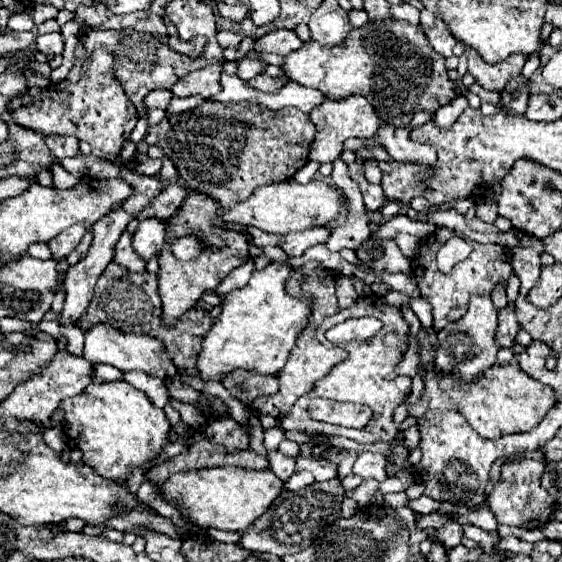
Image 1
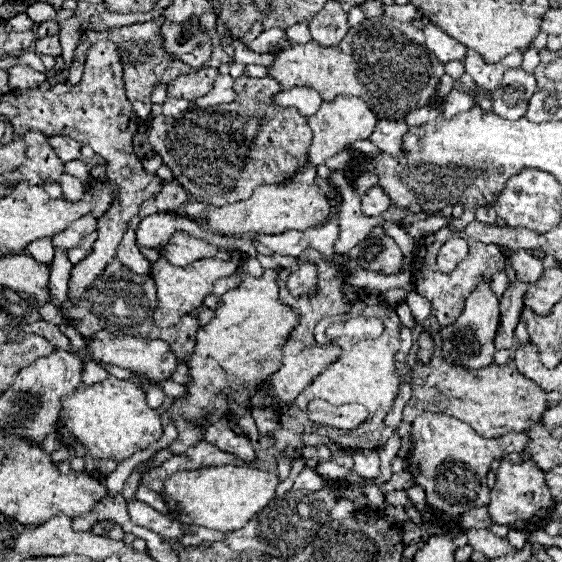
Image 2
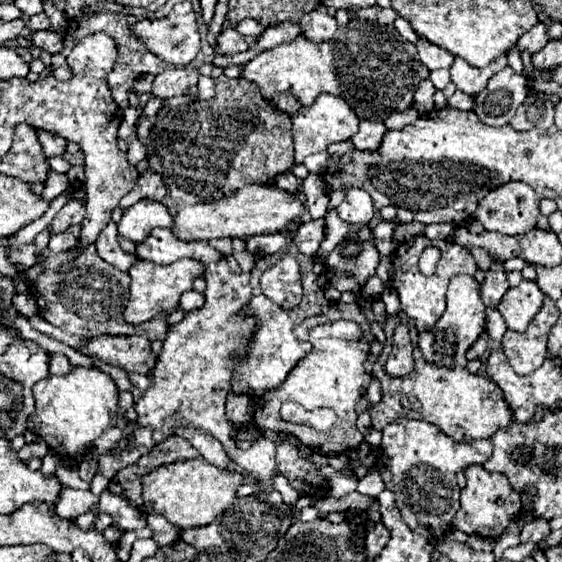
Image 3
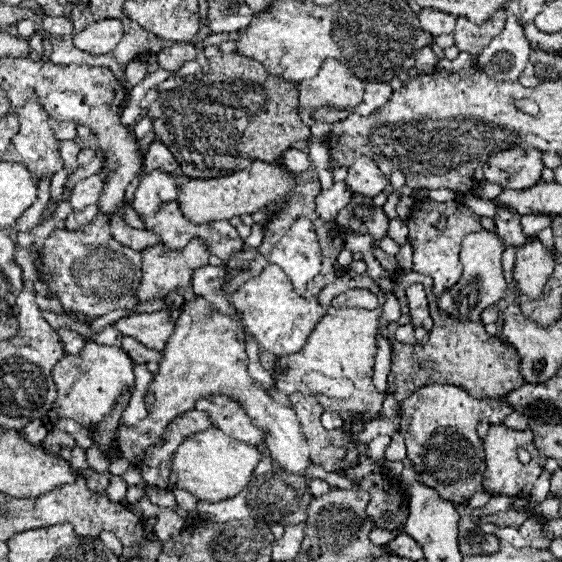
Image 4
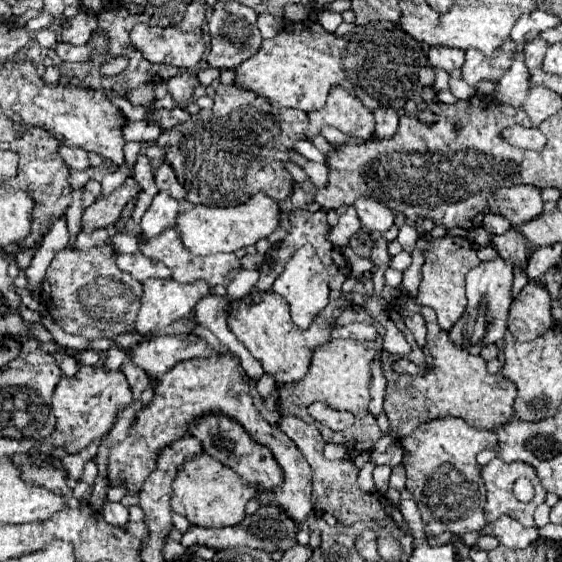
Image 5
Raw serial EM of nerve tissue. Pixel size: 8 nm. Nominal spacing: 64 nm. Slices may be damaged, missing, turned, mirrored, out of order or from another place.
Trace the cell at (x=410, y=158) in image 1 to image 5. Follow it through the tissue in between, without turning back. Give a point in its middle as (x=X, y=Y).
(x=386, y=120)

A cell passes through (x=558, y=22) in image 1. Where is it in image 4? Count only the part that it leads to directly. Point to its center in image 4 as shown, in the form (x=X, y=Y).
(x=533, y=2)

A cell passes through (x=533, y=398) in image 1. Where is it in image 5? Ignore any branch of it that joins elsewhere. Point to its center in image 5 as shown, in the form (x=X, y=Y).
(x=459, y=385)

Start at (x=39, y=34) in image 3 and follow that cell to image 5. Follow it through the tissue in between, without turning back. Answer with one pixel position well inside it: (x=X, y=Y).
(x=68, y=53)

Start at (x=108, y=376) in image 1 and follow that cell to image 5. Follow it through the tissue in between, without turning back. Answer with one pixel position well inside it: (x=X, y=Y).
(x=70, y=366)

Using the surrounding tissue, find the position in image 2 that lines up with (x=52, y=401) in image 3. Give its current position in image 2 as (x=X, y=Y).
(x=77, y=409)

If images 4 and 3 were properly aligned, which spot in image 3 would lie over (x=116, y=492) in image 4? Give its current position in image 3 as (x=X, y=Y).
(x=88, y=512)

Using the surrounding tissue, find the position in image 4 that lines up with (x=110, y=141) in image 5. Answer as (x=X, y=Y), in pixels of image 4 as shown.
(x=102, y=114)

